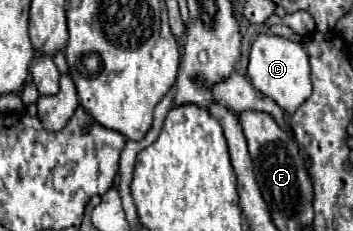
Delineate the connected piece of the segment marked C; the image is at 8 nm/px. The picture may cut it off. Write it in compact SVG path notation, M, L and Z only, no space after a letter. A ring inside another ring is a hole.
M261 33L253 45L249 55L249 77L255 89L263 95L271 97L287 115L293 115L295 109L311 95L311 79L309 79L309 59L301 43L291 41L287 37L279 37L273 33Z

